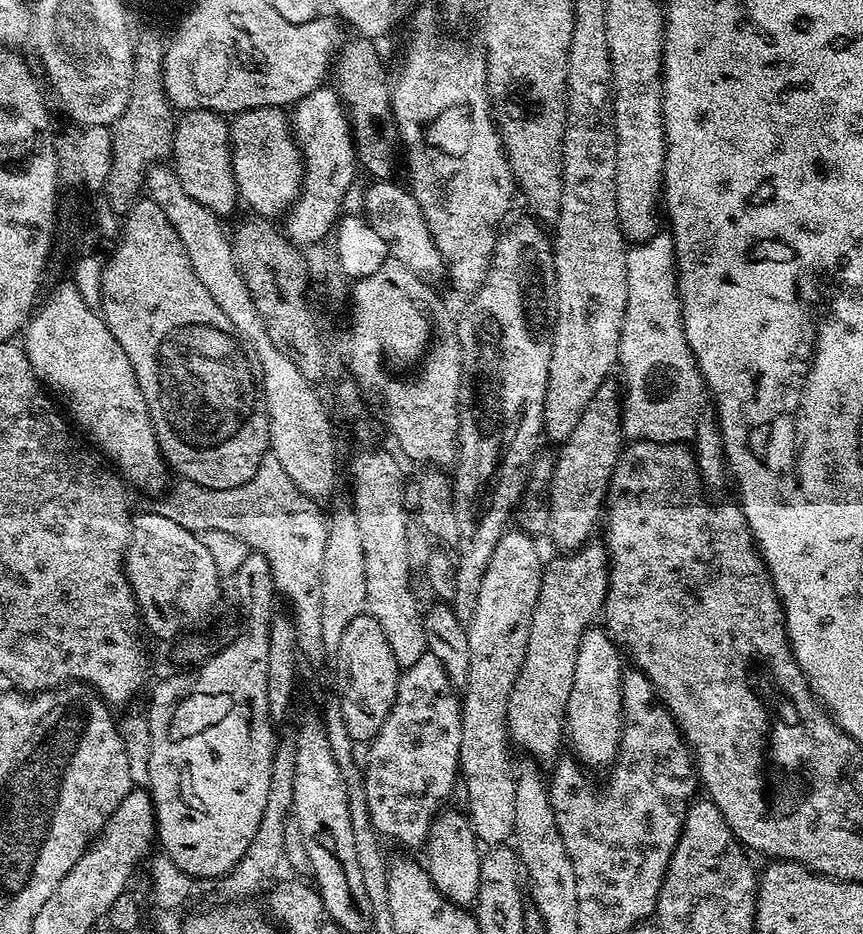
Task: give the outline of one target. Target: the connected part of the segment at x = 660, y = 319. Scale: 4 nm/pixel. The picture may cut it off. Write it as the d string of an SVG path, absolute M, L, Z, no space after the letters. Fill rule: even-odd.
M653 235L651 240L636 242L629 247L626 258L626 282L628 283L628 293L626 294L626 318L622 322L620 331L620 359L618 361L619 371L624 371L624 384L622 383L622 432L629 441L649 440L655 444L683 444L692 442L695 438L696 423L698 422L702 409L705 407L704 396L706 397L706 385L704 375L700 372L700 367L696 365L694 354L686 342L684 333L684 309L679 292L676 290L676 247L671 235Z

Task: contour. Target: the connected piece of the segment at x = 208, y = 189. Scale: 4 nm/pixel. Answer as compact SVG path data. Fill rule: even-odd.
M210 108L184 112L176 121L170 164L176 169L176 177L178 182L182 182L182 190L186 190L190 198L217 214L235 210L236 204L238 205L238 191L232 169L230 124L221 113Z

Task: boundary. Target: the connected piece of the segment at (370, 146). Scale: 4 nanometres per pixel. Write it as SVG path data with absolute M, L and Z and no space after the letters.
M352 36L341 45L334 68L334 81L341 100L349 113L353 130L355 152L359 167L376 180L393 177L394 146L399 139L392 118L391 83L378 54L377 43L361 36Z

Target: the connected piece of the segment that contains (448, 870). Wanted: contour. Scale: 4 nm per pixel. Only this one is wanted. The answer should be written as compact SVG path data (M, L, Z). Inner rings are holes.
M441 810L435 822L430 826L426 853L426 867L432 885L451 903L461 906L475 905L479 892L479 870L482 857L481 841L476 839L472 821L463 811L448 812ZM481 848L481 850L480 850Z

